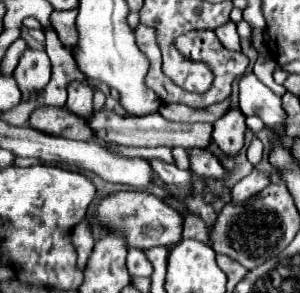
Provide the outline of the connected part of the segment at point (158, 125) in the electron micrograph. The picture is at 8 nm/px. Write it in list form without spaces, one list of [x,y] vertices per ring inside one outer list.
[[[108,109],[94,111],[88,127],[92,127],[94,137],[106,141],[106,143],[116,143],[116,145],[126,145],[126,147],[184,147],[184,149],[206,149],[212,141],[212,123],[172,123],[164,119],[160,113],[148,115],[144,119],[132,119],[130,115],[118,115]]]

